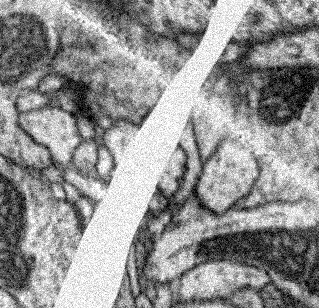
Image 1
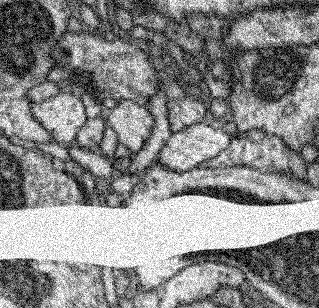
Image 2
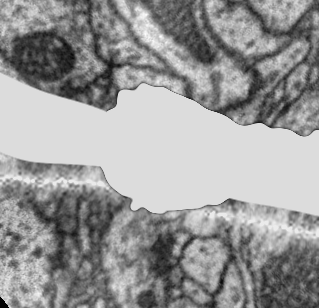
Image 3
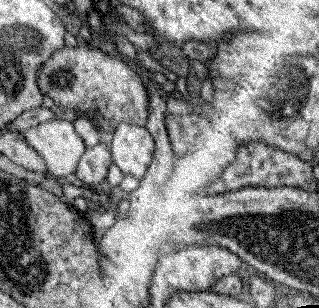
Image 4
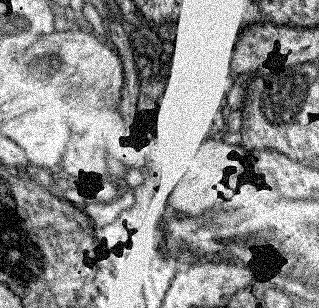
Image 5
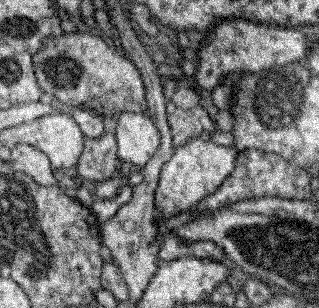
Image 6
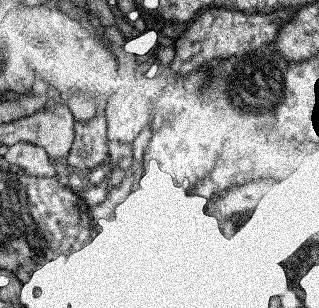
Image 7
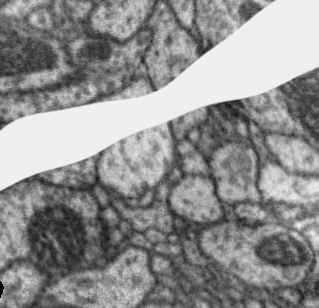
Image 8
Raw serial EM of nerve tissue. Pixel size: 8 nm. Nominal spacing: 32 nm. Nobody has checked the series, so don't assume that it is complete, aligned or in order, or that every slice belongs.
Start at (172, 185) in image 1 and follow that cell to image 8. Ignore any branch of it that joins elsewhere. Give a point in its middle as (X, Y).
(193, 200)

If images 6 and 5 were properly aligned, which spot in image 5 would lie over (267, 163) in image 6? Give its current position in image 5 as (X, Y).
(278, 164)

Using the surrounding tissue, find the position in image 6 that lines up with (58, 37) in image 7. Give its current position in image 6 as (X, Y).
(86, 55)

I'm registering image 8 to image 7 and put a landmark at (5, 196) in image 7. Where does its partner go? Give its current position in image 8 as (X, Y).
(312, 112)

